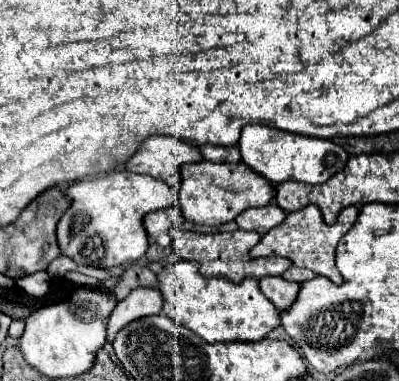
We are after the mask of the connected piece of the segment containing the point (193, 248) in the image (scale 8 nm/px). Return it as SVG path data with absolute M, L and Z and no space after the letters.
M171 229L173 249L181 259L197 261L199 269L205 277L227 277L233 283L241 283L245 277L277 277L285 269L291 267L291 261L285 257L259 257L259 259L247 259L251 247L261 239L255 231L229 231L229 233L215 233L215 235L199 235L193 231L183 229Z

